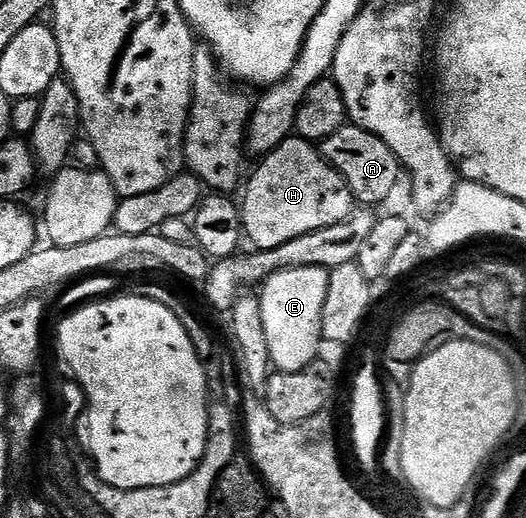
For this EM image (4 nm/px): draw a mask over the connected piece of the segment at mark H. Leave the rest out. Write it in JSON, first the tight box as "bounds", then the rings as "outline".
{"bounds":[240,139,356,250],"outline":[[[291,139],[276,147],[271,153],[261,158],[258,170],[245,182],[246,194],[240,197],[242,211],[242,227],[244,237],[250,241],[255,250],[280,247],[280,243],[288,243],[305,233],[311,233],[324,227],[332,227],[356,212],[356,202],[350,194],[350,188],[344,178],[334,170],[311,142]]]}

